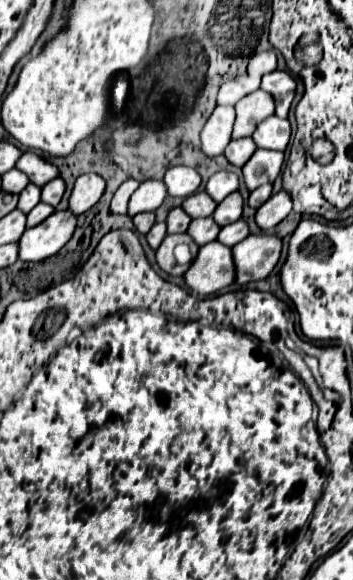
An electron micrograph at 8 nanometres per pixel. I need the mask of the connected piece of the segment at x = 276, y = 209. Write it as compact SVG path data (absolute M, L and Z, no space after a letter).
M286 190L274 194L268 202L264 202L256 212L256 224L262 230L272 230L292 212L292 198Z

